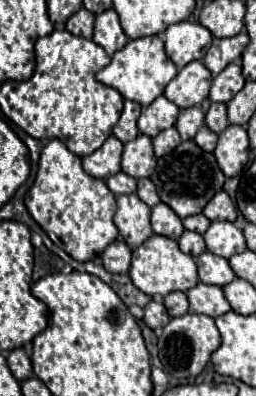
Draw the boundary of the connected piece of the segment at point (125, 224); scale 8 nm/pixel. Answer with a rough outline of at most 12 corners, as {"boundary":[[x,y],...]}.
{"boundary":[[120,195],[114,223],[130,247],[154,235],[150,207]]}

